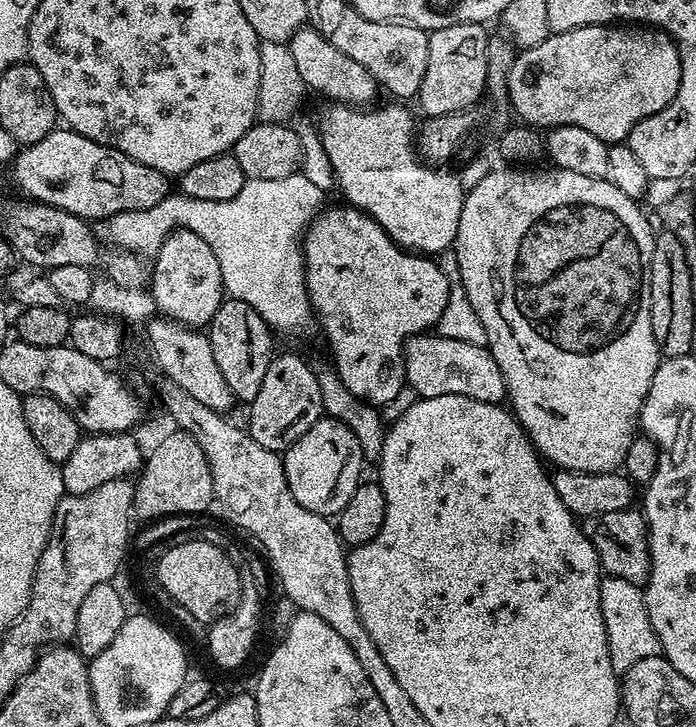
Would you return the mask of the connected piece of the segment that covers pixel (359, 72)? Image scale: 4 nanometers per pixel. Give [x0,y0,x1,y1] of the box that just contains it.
[289,26,378,106]

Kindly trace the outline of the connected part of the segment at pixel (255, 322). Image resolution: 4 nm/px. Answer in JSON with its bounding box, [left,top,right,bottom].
[206,299,274,402]

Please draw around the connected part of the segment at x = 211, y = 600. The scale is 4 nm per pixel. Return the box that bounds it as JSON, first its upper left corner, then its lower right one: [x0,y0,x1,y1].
[154,541,240,626]

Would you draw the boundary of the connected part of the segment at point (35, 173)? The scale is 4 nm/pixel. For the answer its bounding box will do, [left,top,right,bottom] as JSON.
[11,126,170,222]

